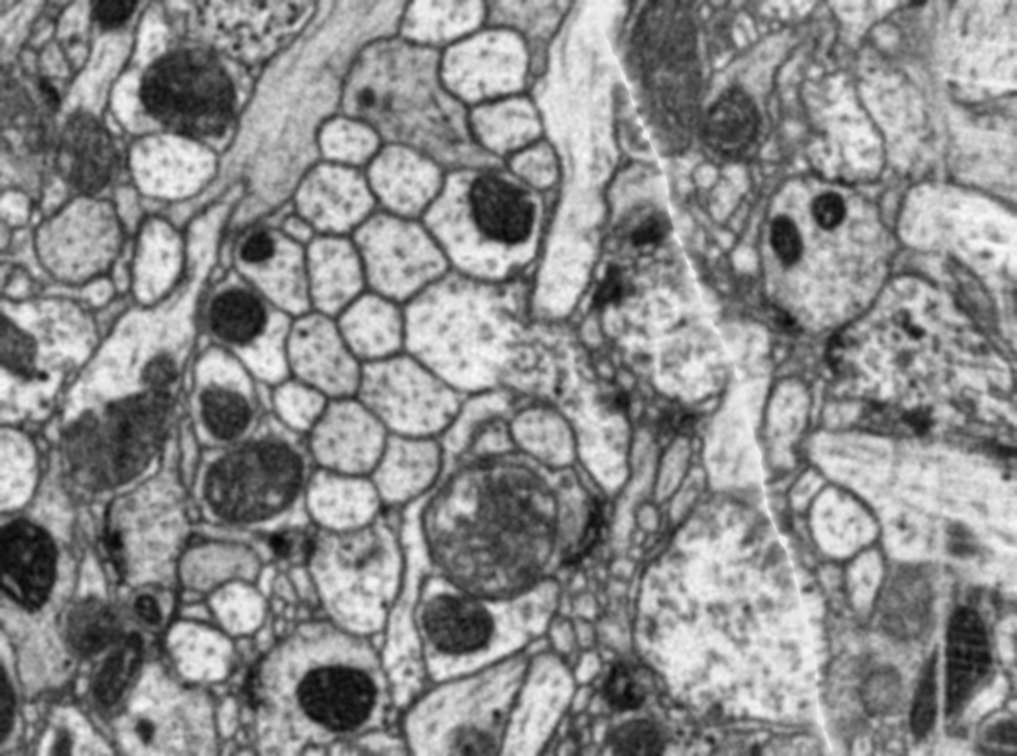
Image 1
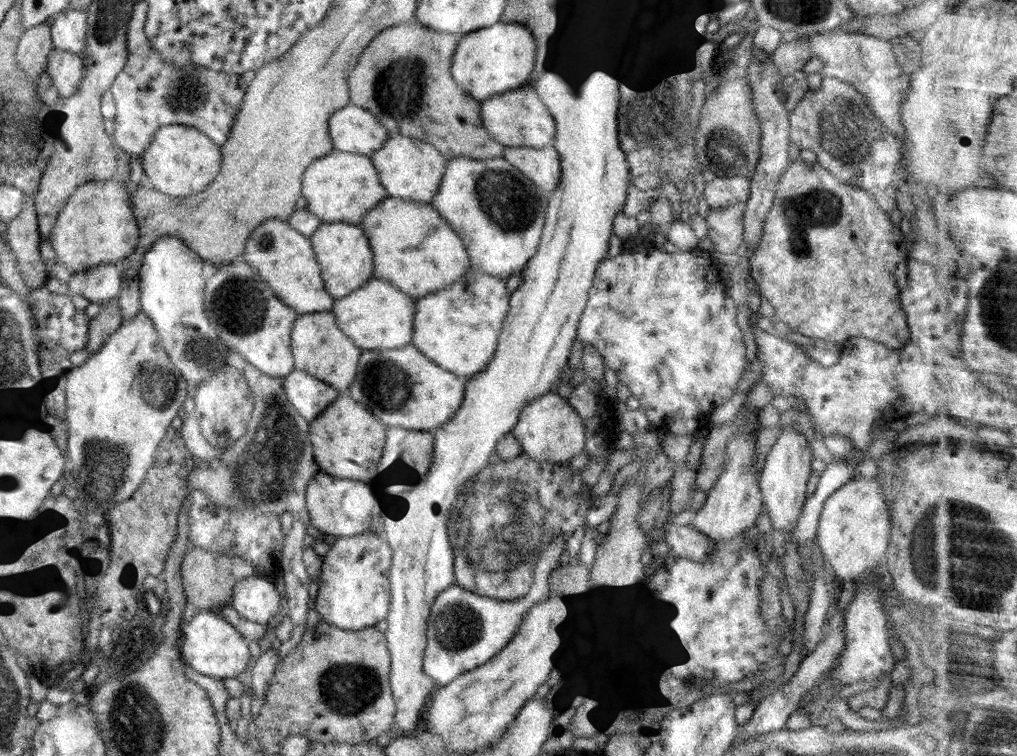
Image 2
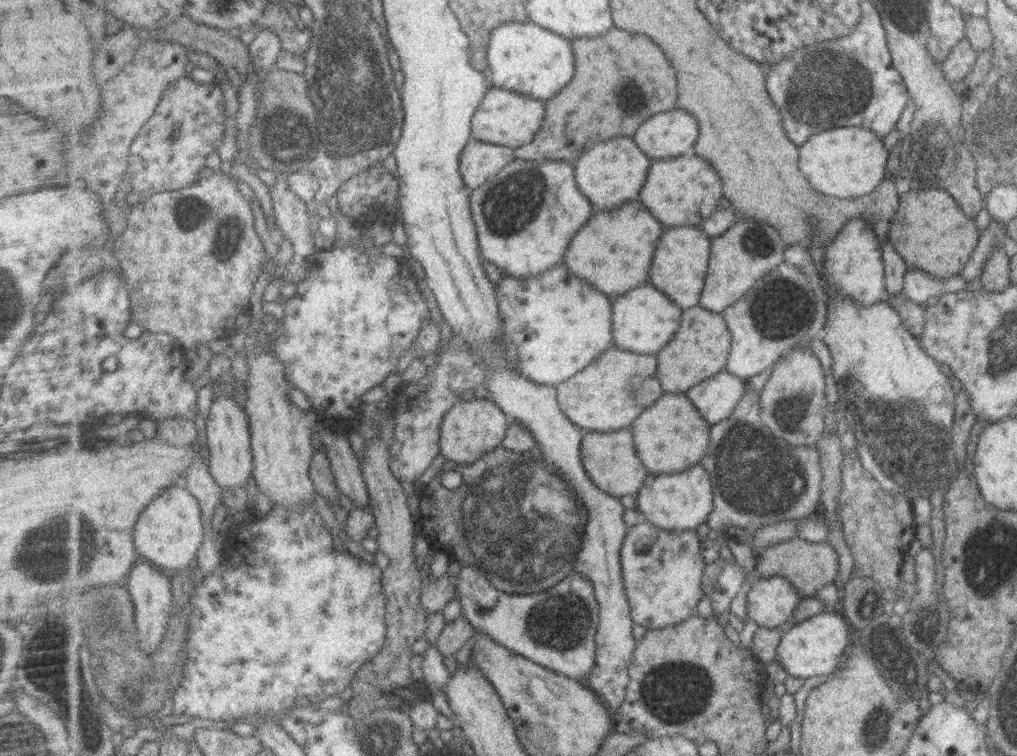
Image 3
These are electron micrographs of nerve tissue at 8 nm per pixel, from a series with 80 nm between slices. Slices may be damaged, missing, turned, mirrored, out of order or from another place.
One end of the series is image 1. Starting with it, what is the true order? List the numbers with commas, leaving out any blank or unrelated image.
1, 3, 2

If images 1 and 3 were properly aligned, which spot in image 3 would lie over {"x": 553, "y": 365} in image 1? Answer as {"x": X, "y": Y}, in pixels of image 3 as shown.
{"x": 465, "y": 360}

